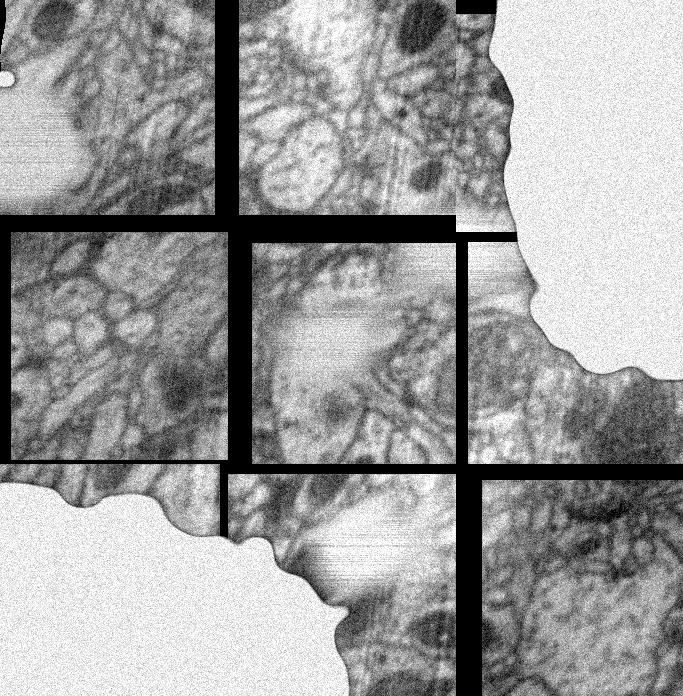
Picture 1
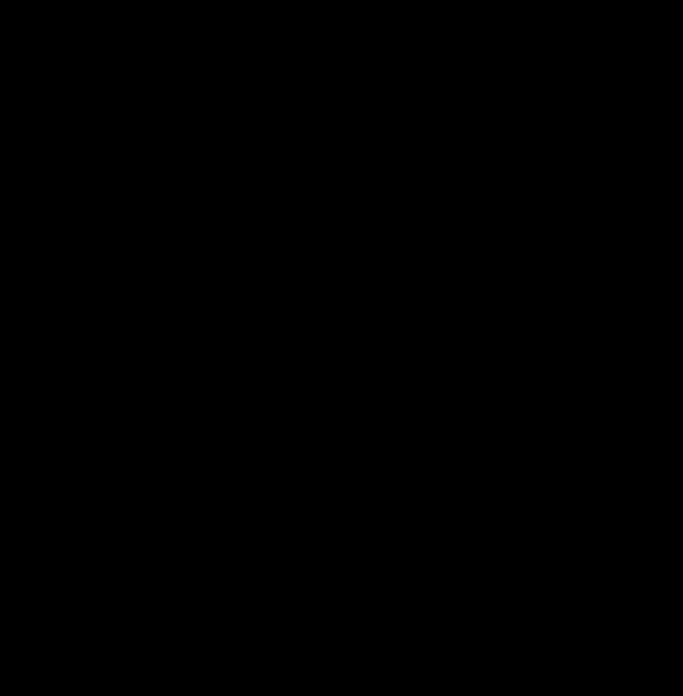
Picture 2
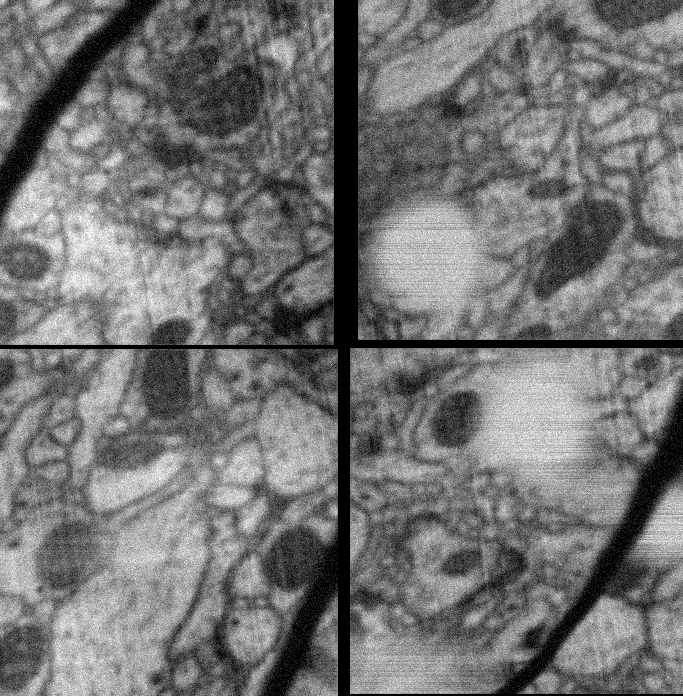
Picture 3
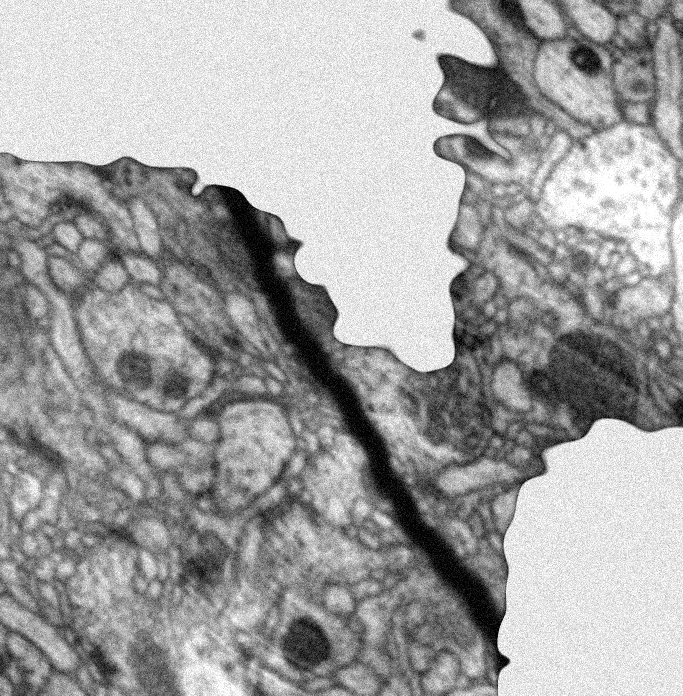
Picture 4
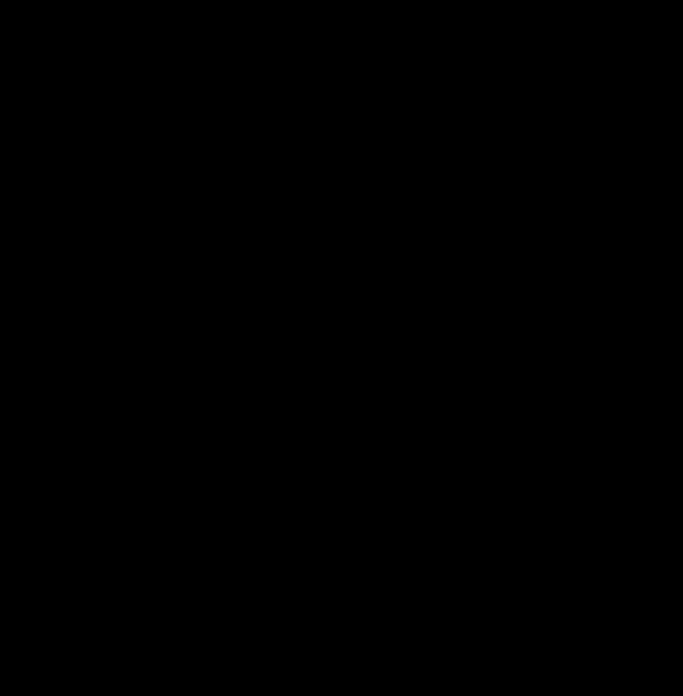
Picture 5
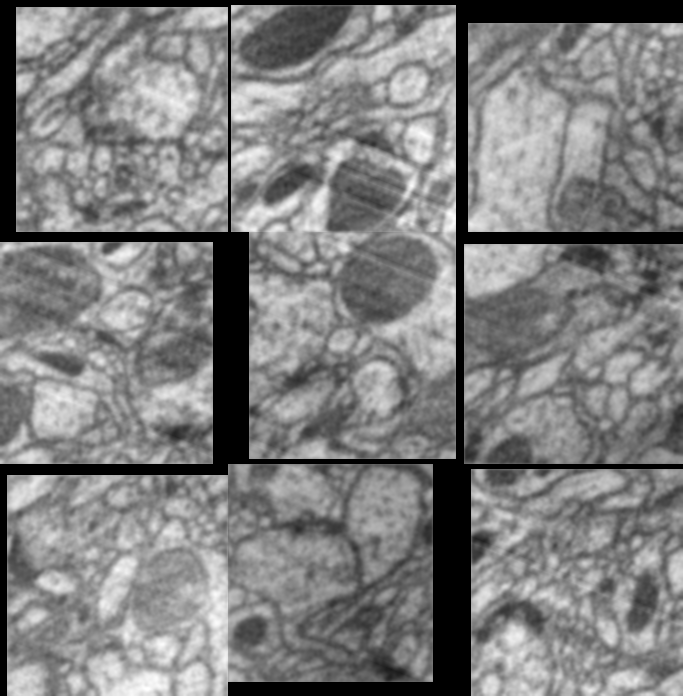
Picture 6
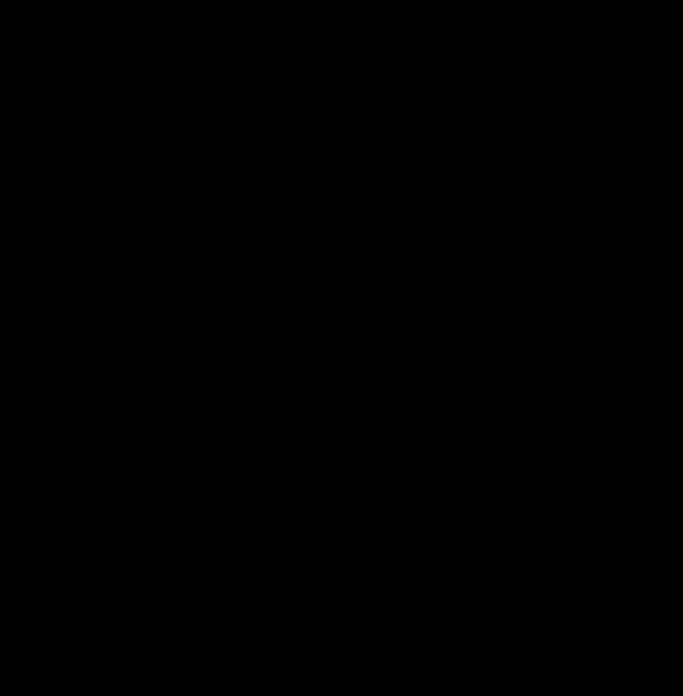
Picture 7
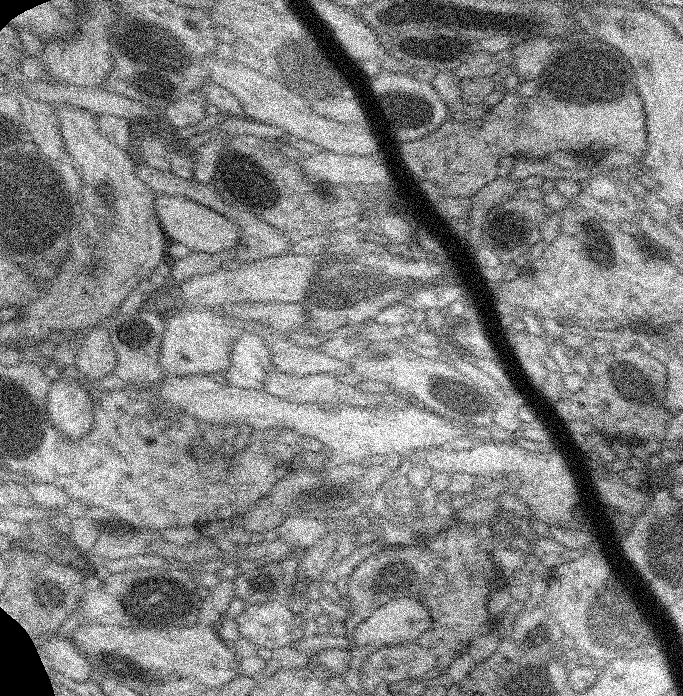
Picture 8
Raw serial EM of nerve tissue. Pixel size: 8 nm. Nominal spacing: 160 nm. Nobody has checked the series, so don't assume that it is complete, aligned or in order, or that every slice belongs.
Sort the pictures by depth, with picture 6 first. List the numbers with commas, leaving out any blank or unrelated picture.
6, 4, 1, 3, 8

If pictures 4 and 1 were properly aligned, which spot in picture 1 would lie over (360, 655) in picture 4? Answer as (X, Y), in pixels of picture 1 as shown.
(463, 60)

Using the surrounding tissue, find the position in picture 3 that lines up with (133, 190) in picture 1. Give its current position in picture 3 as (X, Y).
(529, 176)

